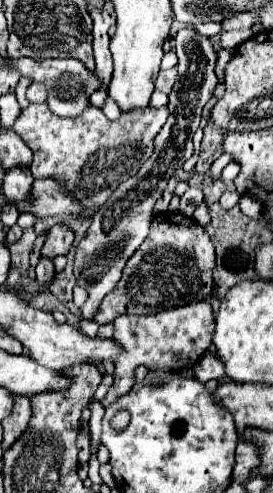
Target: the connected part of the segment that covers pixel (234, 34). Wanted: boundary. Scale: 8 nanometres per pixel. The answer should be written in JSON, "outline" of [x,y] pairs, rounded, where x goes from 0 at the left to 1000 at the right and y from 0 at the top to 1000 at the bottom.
{"outline":[[[850,61],[813,69],[813,95],[824,99],[864,99],[868,93],[927,73],[927,65],[908,61]]]}

